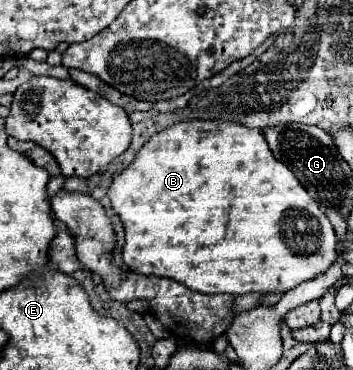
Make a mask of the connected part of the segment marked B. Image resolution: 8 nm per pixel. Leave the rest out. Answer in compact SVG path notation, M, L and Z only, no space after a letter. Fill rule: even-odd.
M178 122L168 126L166 130L154 134L134 156L134 160L114 176L112 184L108 186L108 198L112 202L112 210L120 216L124 228L124 246L122 246L122 260L124 264L138 274L144 276L164 276L172 278L190 290L202 294L248 294L248 292L286 292L294 286L302 284L324 272L336 260L336 234L330 220L322 214L314 198L306 192L306 188L296 180L296 176L274 158L270 152L262 130L250 130L246 126L238 126L236 122Z

